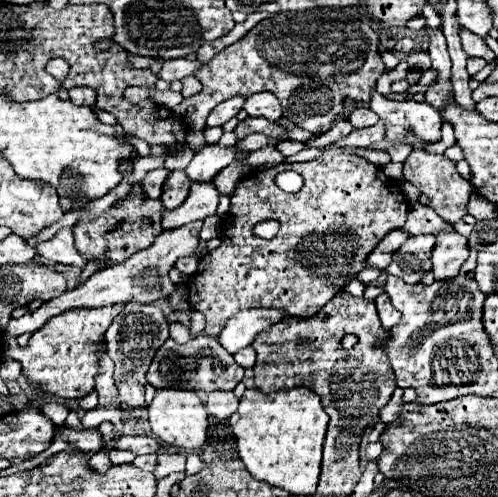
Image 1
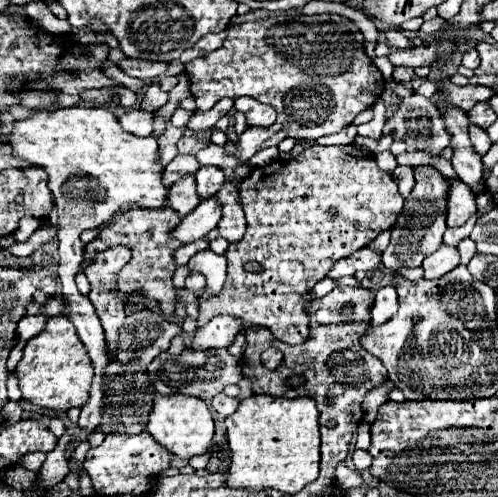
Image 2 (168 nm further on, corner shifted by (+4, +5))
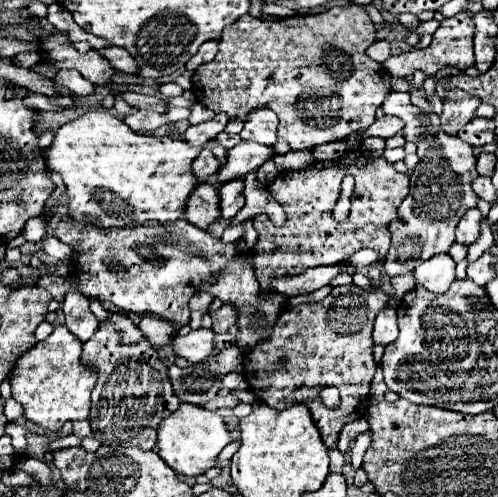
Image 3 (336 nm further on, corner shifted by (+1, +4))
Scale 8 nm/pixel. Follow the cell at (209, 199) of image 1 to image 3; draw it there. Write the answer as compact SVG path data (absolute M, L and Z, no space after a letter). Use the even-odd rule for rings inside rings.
M241 141L237 147L229 149L229 157L227 163L217 171L219 179L231 181L237 177L247 175L249 171L259 169L265 161L275 157L275 149L261 145L261 143L251 143L251 141Z

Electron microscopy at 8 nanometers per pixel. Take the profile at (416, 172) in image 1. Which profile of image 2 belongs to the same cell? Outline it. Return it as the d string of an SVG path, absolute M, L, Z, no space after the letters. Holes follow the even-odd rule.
M444 178L448 182L448 226L462 226L476 212L476 194L460 180Z

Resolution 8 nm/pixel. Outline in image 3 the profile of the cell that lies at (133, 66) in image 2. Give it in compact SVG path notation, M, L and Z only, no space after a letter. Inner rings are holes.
M107 45L107 47L99 49L99 53L101 53L101 57L105 57L105 59L109 61L109 65L111 65L113 69L117 69L117 71L123 71L123 73L133 73L133 71L137 71L135 61L133 61L131 55L129 55L125 49L121 49L121 47Z

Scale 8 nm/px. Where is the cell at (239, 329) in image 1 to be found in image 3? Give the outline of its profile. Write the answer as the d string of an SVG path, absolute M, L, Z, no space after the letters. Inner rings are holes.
M197 329L185 337L175 337L171 341L171 349L175 357L183 357L189 363L201 363L213 351L213 337L211 329Z

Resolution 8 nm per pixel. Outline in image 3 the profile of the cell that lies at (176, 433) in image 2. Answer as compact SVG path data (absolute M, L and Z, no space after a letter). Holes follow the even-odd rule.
M181 403L181 407L165 417L159 423L159 439L157 439L157 453L163 457L167 465L173 467L175 473L183 477L199 477L207 469L217 465L217 457L231 443L229 429L225 427L223 417L215 411L207 411L203 407L195 407L191 403Z

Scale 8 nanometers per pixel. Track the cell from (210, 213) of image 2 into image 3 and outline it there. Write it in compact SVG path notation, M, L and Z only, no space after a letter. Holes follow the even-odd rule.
M237 177L237 179L231 179L231 183L223 183L221 189L219 189L219 195L221 195L221 217L223 219L231 219L239 213L239 209L243 207L245 203L245 197L243 197L243 177Z

